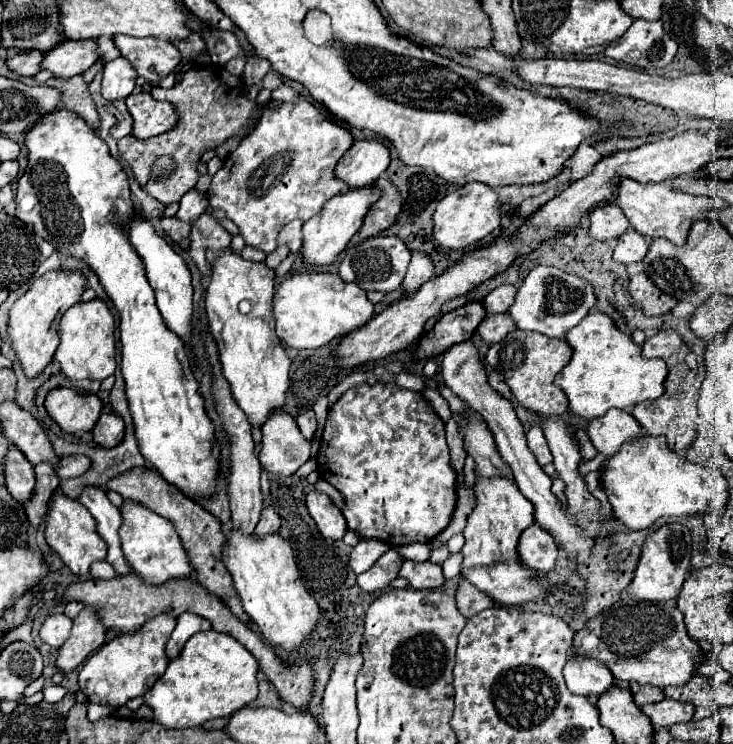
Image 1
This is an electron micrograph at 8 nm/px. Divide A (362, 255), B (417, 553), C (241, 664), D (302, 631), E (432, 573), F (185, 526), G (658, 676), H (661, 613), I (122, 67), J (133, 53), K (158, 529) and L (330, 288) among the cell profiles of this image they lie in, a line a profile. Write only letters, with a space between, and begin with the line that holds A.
A
B
C
D
E
F
G H
I
J
K
L

